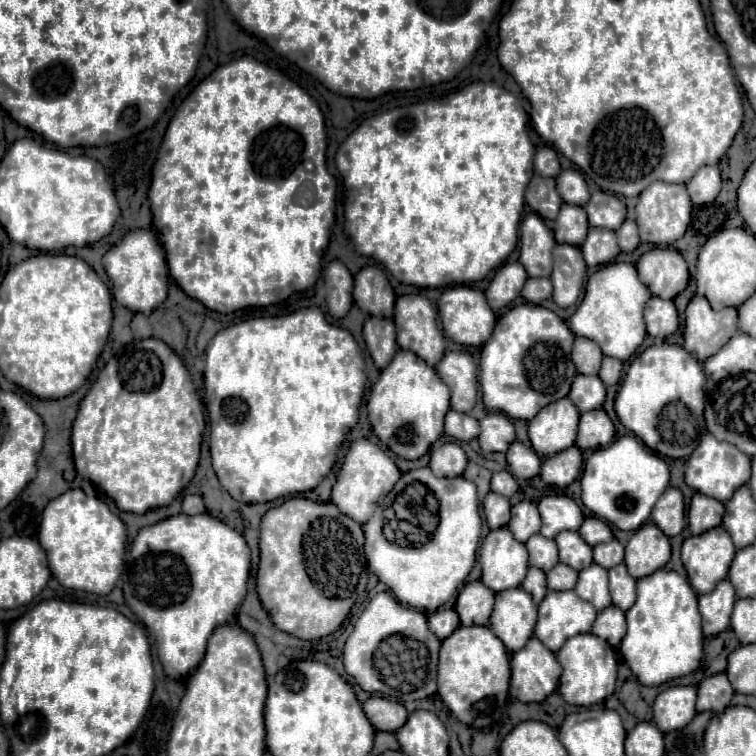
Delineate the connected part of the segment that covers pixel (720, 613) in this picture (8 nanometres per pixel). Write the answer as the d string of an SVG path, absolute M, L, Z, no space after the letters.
M725 578L709 594L699 596L699 612L703 618L703 634L713 636L729 628L729 618L735 602L733 584Z

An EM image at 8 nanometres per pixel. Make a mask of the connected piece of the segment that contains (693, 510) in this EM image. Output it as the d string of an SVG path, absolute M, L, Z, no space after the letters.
M695 492L691 498L691 504L689 504L689 528L691 528L691 532L703 534L705 530L719 526L721 518L723 518L721 514L725 514L725 508L721 506L721 502Z

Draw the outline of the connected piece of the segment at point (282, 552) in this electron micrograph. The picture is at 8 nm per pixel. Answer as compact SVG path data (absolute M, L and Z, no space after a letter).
M289 498L281 506L271 508L261 522L259 550L261 560L257 572L257 594L275 628L285 634L315 640L335 632L349 614L357 596L365 590L367 560L363 554L363 528L341 514L335 504Z

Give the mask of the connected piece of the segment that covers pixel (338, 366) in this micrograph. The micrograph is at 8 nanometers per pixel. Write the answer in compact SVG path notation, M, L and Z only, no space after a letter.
M315 306L286 315L243 320L217 332L213 336L213 340L209 342L207 354L205 354L205 406L207 406L211 426L203 435L202 441L208 441L212 468L217 474L221 486L231 494L231 498L235 498L239 502L271 502L275 498L313 490L329 474L329 470L335 462L335 452L337 452L339 444L345 440L345 434L359 420L359 404L361 404L365 380L367 380L363 368L365 368L363 354L361 354L361 348L355 342L353 334L345 328L339 328L339 326L333 326L327 322L325 314Z

